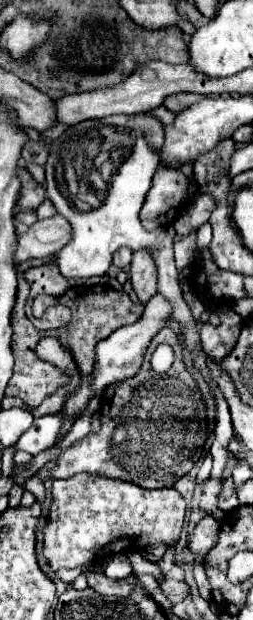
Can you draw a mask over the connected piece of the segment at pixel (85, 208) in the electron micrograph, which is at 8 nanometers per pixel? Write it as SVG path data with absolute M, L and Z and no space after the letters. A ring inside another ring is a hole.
M145 113L139 115L111 115L103 119L91 119L83 121L77 125L71 125L63 131L59 139L55 139L49 145L49 159L45 163L45 191L47 197L53 201L55 209L59 215L63 215L71 227L73 227L73 239L69 241L67 247L63 247L55 261L63 273L65 279L91 279L95 275L105 275L111 261L113 253L119 247L129 247L133 251L147 249L151 257L157 261L157 289L163 293L173 305L173 321L177 321L179 331L183 335L183 347L187 349L193 365L203 373L205 381L215 393L217 401L217 425L211 441L211 457L213 457L213 469L209 479L205 481L203 495L201 495L201 511L215 521L223 521L225 511L219 509L217 499L221 495L221 479L223 471L229 459L227 453L227 443L233 437L233 425L231 425L231 415L227 409L227 401L223 401L221 393L211 385L211 377L207 377L207 369L203 369L203 357L199 357L201 341L199 341L199 331L197 323L191 315L189 305L185 303L183 295L179 293L179 275L173 259L173 243L175 243L175 229L173 225L164 225L159 229L148 232L143 229L139 221L139 209L143 205L143 197L147 195L147 189L151 187L151 179L159 167L159 157L155 157L155 145L163 141L163 133L159 133L163 125ZM89 177L99 177L105 191L95 191L93 181Z

